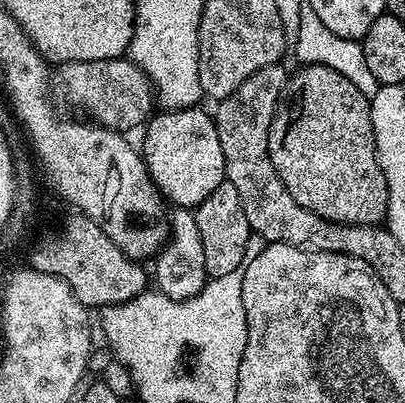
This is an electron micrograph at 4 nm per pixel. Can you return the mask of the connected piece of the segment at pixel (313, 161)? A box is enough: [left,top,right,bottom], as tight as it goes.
[267,64,389,226]

